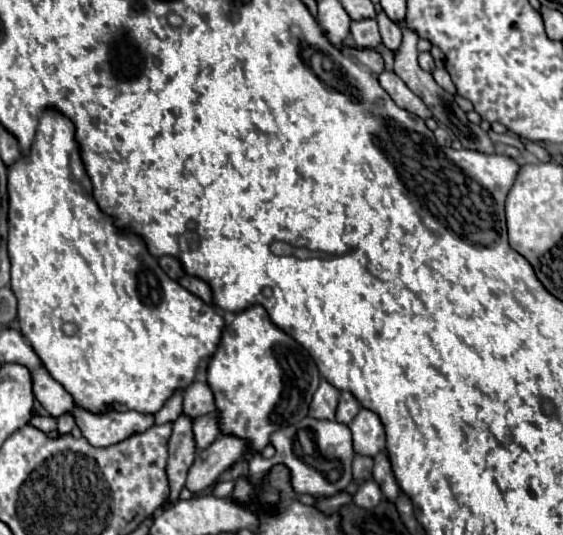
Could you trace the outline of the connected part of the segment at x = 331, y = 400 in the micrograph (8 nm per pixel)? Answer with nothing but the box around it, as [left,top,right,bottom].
[309,379,339,421]

